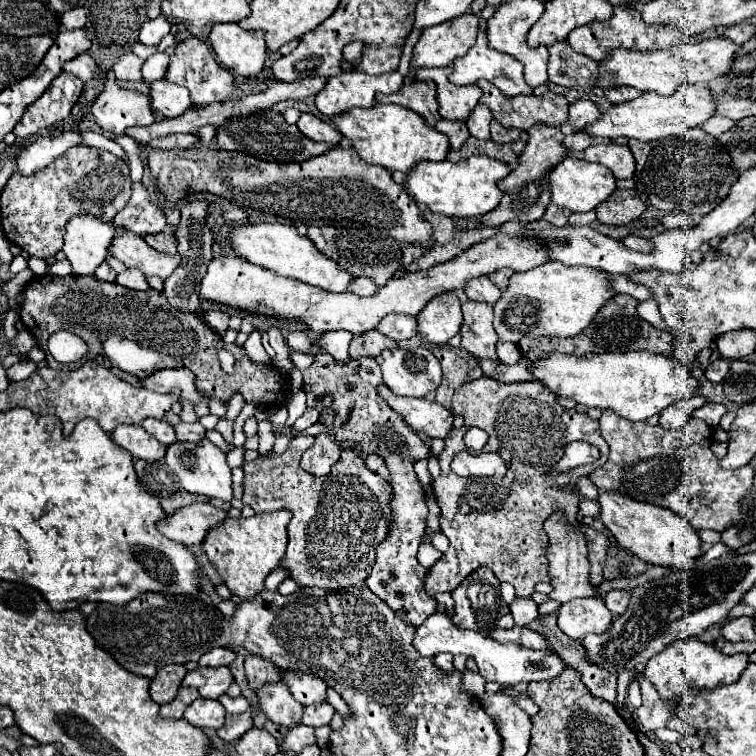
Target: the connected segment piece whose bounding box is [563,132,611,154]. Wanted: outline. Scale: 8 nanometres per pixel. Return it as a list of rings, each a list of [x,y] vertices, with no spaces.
[[[575,132],[571,136],[565,136],[563,146],[567,146],[567,152],[573,154],[573,152],[583,152],[591,144],[607,144],[607,142],[611,142],[611,140],[607,140],[607,138],[595,138],[595,136],[587,136],[587,134]]]

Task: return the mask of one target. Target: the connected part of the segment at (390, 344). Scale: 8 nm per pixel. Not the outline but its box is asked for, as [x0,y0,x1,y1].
[351,330,397,358]

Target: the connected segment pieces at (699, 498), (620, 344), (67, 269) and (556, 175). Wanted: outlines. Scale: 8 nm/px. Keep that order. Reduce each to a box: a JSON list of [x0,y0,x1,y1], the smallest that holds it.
[[589,410,755,532],[519,294,673,358],[47,259,72,276],[549,158,615,212]]

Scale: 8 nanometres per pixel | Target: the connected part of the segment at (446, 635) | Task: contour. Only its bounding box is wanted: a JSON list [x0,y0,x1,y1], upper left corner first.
[413,612,565,686]

